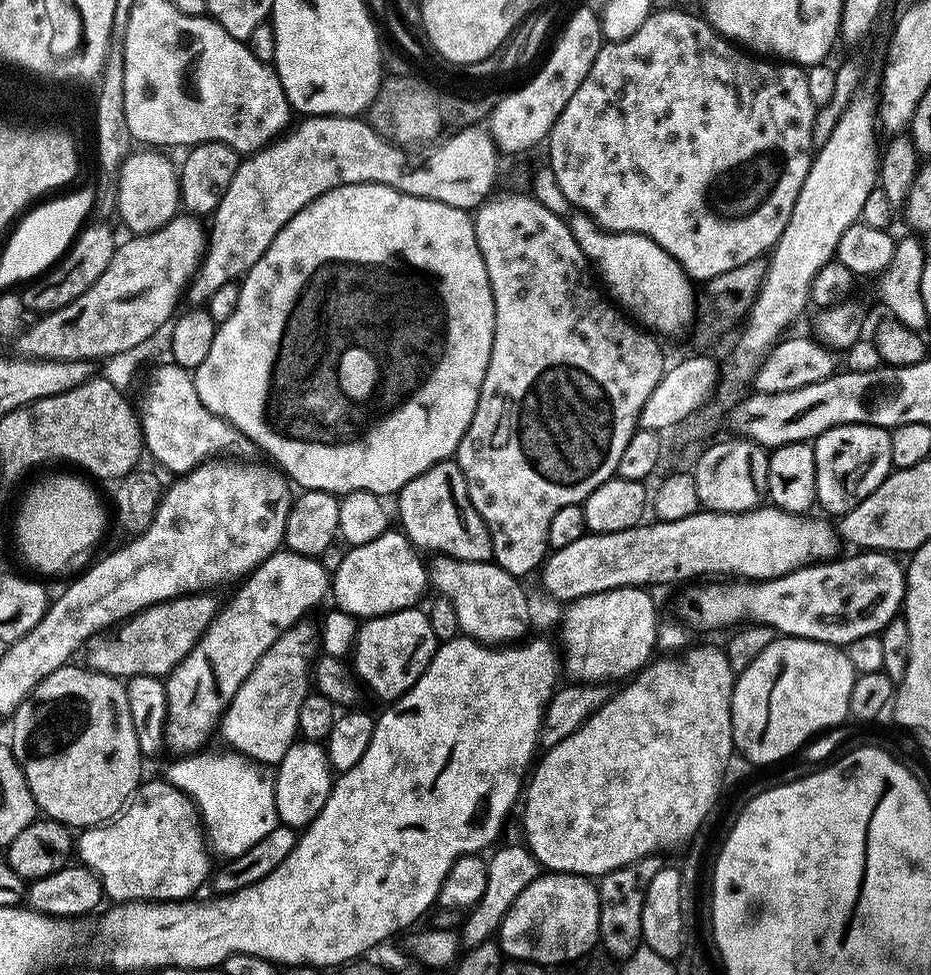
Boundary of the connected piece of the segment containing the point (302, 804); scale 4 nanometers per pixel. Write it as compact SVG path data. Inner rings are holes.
M296 742L286 750L274 772L276 815L281 825L303 830L320 814L332 793L334 769L328 763L325 745L320 742Z

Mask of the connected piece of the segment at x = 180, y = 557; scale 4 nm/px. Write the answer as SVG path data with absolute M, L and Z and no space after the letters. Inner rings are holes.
M216 458L198 464L192 471L173 479L176 481L169 488L167 485L161 495L160 505L156 507L148 529L129 539L132 541L125 548L110 553L105 560L98 561L96 565L93 563L87 570L81 571L73 579L77 580L55 597L60 602L60 608L56 608L60 616L56 616L56 620L60 620L60 624L64 624L64 620L76 622L72 628L68 628L72 636L80 632L80 636L92 638L95 637L95 632L100 632L111 624L119 625L125 618L143 612L152 604L161 604L163 600L172 600L176 596L200 594L227 580L239 581L283 545L286 518L294 499L288 477L268 462L239 464L236 460L214 459Z

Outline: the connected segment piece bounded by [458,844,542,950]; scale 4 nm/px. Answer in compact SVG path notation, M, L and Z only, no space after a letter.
M512 844L509 848L500 848L491 857L487 857L488 877L486 878L486 894L478 903L473 904L468 916L464 920L464 925L458 928L458 944L461 949L467 950L481 944L486 940L493 939L497 935L498 929L504 916L510 910L510 906L534 882L537 876L541 875L541 865L537 864L536 857L528 851L527 847Z

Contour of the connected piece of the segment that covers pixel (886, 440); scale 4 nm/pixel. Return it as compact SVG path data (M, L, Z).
M843 424L823 432L814 441L816 450L816 499L828 512L843 514L862 502L893 471L891 431L875 424Z

